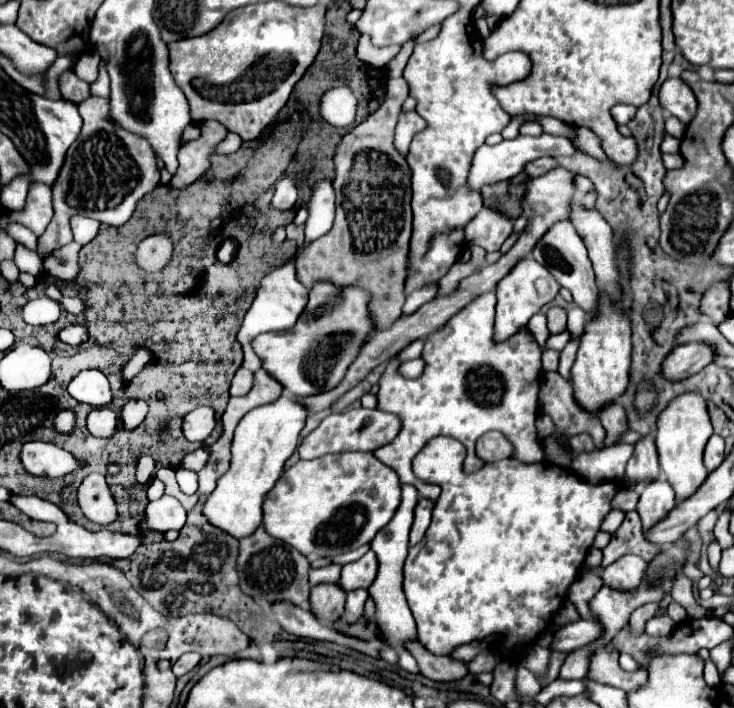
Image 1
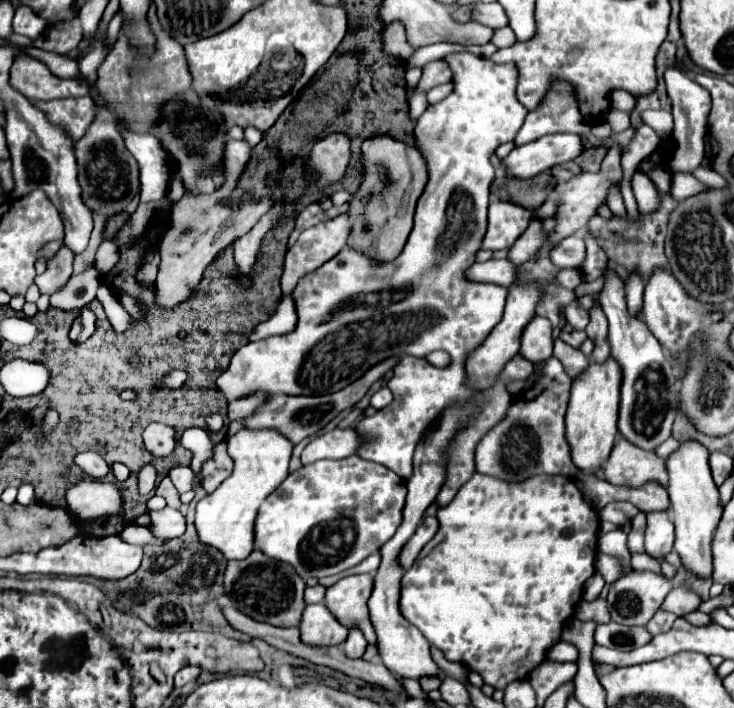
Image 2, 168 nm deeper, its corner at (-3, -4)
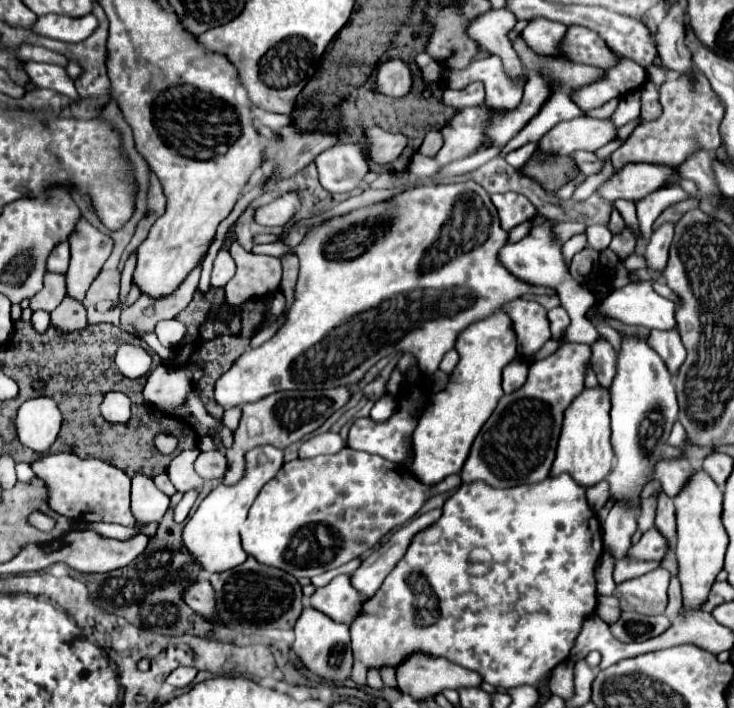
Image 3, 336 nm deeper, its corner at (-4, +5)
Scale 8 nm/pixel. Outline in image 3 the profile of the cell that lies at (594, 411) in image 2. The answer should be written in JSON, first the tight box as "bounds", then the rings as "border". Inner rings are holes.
{"bounds":[551,385,613,487],"border":[[[597,385],[593,389],[583,389],[581,395],[573,399],[563,417],[563,429],[557,445],[557,457],[551,469],[551,475],[569,473],[579,485],[591,487],[603,481],[613,469],[613,449],[611,449],[611,395],[609,389]]]}

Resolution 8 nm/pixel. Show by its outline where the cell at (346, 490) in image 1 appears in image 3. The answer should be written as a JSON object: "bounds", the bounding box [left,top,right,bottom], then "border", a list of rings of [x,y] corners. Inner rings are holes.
{"bounds":[241,447,461,579],"border":[[[345,447],[343,451],[333,453],[333,455],[295,459],[295,461],[285,463],[279,469],[277,477],[271,479],[261,489],[255,503],[251,505],[251,513],[245,525],[241,527],[243,549],[247,551],[247,555],[253,555],[257,561],[285,569],[297,579],[315,577],[355,557],[361,557],[365,551],[377,545],[385,533],[409,521],[431,495],[457,489],[459,485],[461,485],[461,477],[449,475],[431,491],[423,489],[423,485],[415,481],[413,473],[407,467],[397,465],[377,455],[355,451],[351,447]]]}

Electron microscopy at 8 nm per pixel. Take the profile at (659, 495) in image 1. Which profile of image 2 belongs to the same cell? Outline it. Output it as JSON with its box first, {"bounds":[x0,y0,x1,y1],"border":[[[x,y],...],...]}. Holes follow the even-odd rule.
{"bounds":[644,512,674,560],"border":[[[648,512],[648,528],[644,538],[646,552],[656,560],[664,560],[664,556],[672,550],[672,544],[674,544],[674,524],[670,522],[670,514]]]}

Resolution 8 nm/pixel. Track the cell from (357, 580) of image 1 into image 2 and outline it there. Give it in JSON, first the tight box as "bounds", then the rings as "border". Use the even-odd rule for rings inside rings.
{"bounds":[324,576,376,644],"border":[[[346,576],[334,586],[326,588],[324,604],[346,628],[358,628],[368,644],[376,644],[374,626],[368,614],[368,598],[372,594],[372,576]]]}

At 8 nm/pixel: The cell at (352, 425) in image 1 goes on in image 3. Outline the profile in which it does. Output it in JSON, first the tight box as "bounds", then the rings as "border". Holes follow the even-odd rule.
{"bounds":[299,431,345,459],"border":[[[327,431],[327,433],[321,433],[321,435],[307,439],[299,449],[299,457],[307,459],[307,457],[325,455],[325,453],[339,453],[343,447],[345,447],[345,441],[341,439],[341,435]]]}

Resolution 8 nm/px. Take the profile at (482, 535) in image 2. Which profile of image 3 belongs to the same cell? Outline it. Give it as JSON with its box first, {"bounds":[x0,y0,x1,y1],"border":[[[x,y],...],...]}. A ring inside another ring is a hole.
{"bounds":[351,473,603,687],"border":[[[561,473],[559,477],[547,477],[539,483],[527,483],[527,485],[517,485],[517,487],[509,487],[509,489],[495,489],[491,485],[487,485],[485,481],[471,481],[471,483],[463,483],[443,505],[443,515],[441,519],[423,529],[423,533],[415,535],[415,539],[411,541],[403,561],[399,561],[399,565],[387,575],[387,579],[383,581],[379,593],[365,601],[363,613],[353,621],[351,625],[351,647],[353,647],[353,655],[357,659],[361,659],[367,667],[381,667],[381,665],[393,665],[397,667],[409,653],[413,651],[427,651],[431,655],[441,655],[447,657],[453,663],[463,665],[465,669],[473,669],[477,671],[483,681],[491,683],[493,687],[519,687],[519,685],[539,685],[539,681],[543,679],[543,673],[551,673],[551,669],[555,665],[559,665],[561,661],[567,659],[567,653],[575,641],[575,633],[579,633],[579,621],[583,621],[583,617],[587,617],[587,613],[593,613],[595,605],[597,605],[597,597],[595,597],[595,567],[599,557],[603,555],[603,537],[601,537],[601,523],[597,519],[597,515],[591,511],[591,507],[587,505],[585,499],[585,489],[573,481],[573,477],[569,473]],[[475,547],[485,547],[491,555],[493,555],[493,569],[487,575],[481,577],[473,577],[467,571],[467,555],[471,549]],[[415,579],[425,585],[429,589],[427,595],[415,593]]]}

